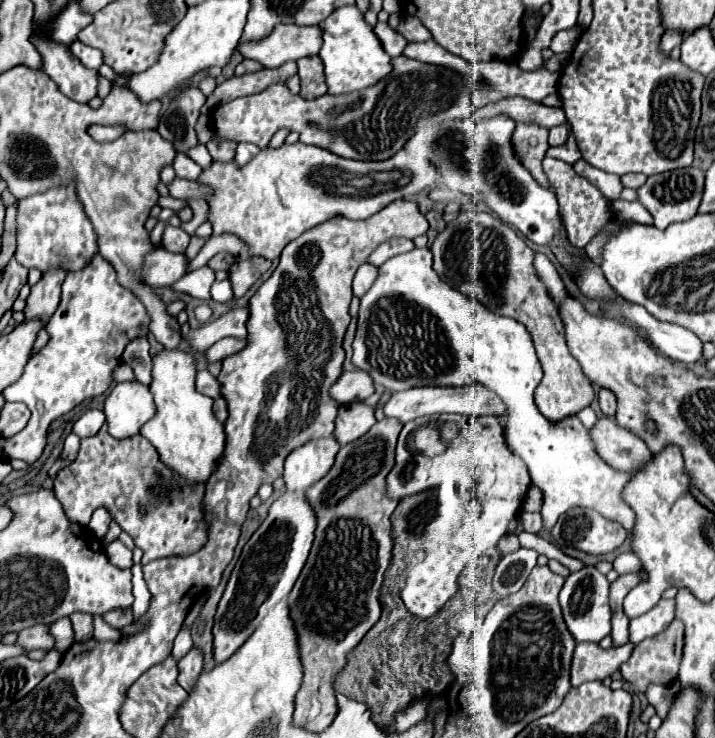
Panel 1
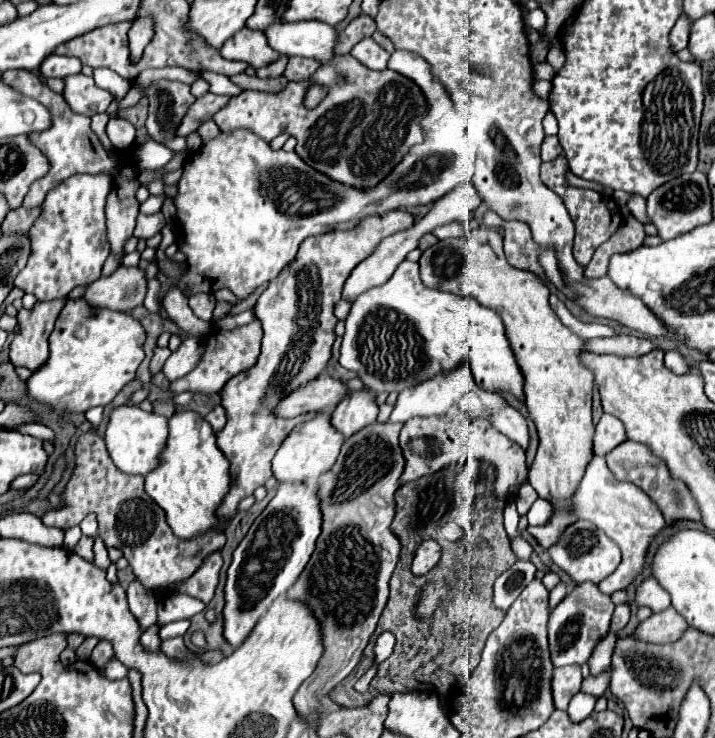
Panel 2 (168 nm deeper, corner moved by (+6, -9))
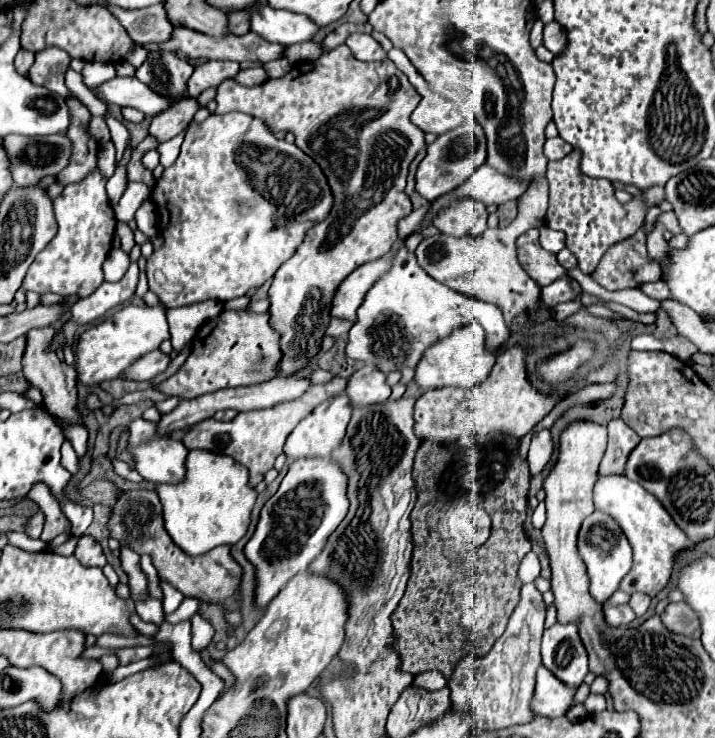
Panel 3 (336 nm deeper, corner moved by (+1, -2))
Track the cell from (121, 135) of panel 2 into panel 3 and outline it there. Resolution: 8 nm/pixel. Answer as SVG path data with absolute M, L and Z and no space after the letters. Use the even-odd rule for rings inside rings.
M127 145L127 149L125 149L123 158L119 162L115 173L107 182L107 195L109 195L109 201L112 206L116 205L119 202L128 185L126 165L128 161L131 161L131 153L133 153L133 147L131 147L131 145Z

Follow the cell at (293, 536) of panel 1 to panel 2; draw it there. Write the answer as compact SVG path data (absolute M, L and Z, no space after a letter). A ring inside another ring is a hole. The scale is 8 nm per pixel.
M282 482L276 496L254 520L248 534L234 550L234 560L228 568L226 608L224 608L224 636L238 648L260 616L268 610L272 600L288 592L306 568L316 540L322 532L322 510L318 498L318 484Z

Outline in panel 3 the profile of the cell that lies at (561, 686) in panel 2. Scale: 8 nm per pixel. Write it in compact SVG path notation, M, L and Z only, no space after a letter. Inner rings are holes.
M541 667L537 671L537 687L531 703L535 715L563 717L567 713L567 707L573 703L573 697L575 689L567 689L567 685L563 685L563 681L557 681L557 677L547 667Z

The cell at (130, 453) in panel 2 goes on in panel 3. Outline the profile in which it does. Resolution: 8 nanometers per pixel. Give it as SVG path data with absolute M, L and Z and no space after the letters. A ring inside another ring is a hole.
M137 417L129 425L129 441L127 441L127 453L135 461L135 471L149 479L149 481L159 481L159 483L177 483L185 475L185 455L187 447L181 441L175 441L171 437L161 437L157 433L157 423L147 421L143 417Z

